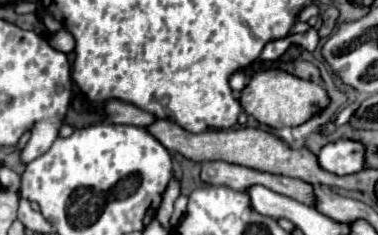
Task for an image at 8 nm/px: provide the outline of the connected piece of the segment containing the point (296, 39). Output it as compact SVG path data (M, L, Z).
M310 27L306 33L300 33L300 35L292 35L289 33L286 37L290 37L292 43L304 47L306 51L314 51L318 47L318 41L320 41L320 35L314 27Z

